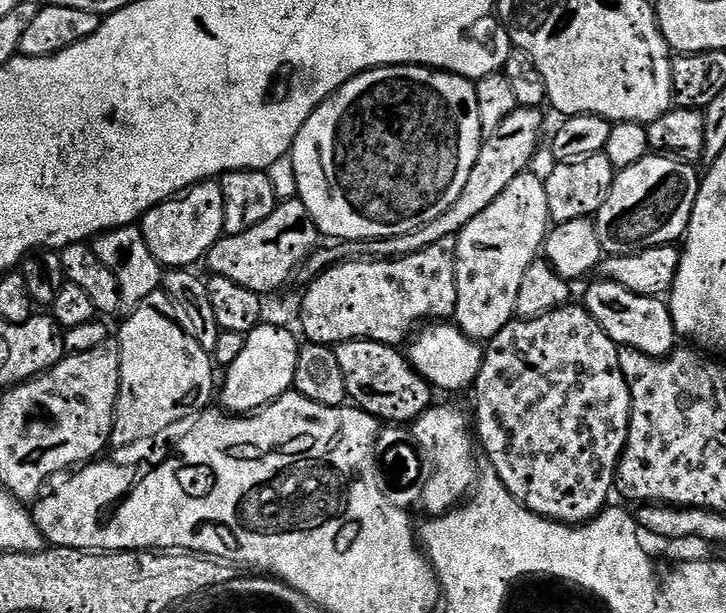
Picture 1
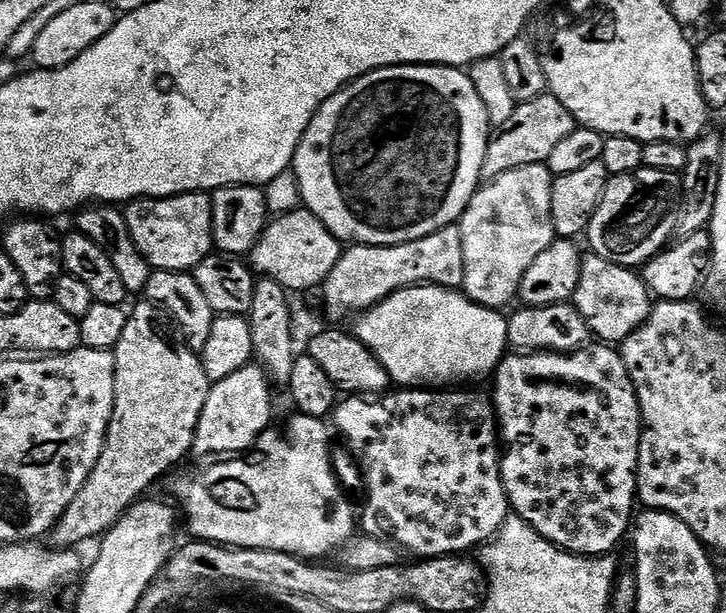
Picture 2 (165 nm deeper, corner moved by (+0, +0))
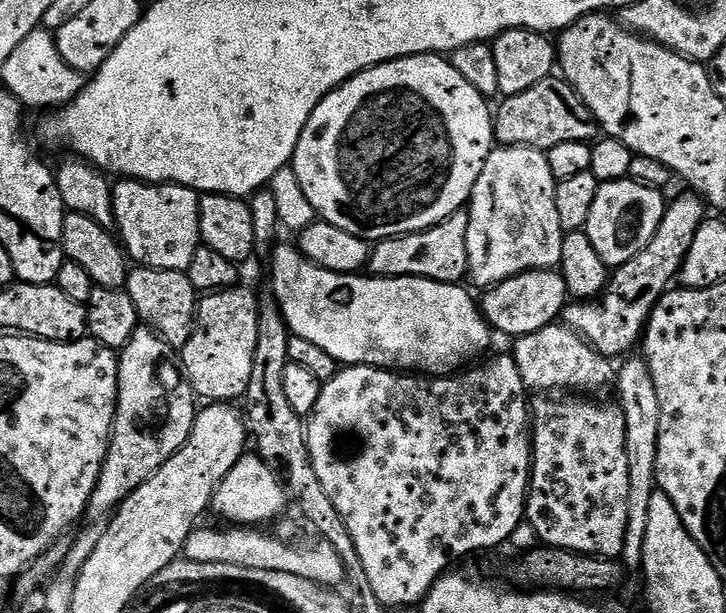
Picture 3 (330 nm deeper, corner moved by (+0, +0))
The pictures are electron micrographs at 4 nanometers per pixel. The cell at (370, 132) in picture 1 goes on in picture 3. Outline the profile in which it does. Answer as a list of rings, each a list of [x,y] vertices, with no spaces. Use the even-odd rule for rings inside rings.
[[[443,55],[407,56],[401,60],[392,60],[389,64],[380,64],[350,77],[318,105],[298,138],[290,167],[294,174],[298,174],[298,182],[302,182],[302,191],[306,193],[306,198],[310,198],[310,206],[314,206],[317,217],[327,224],[338,226],[338,230],[363,236],[369,242],[395,240],[398,236],[425,232],[427,228],[433,228],[455,212],[461,211],[471,201],[478,174],[482,174],[482,166],[486,166],[486,158],[494,147],[494,112],[491,107],[488,109],[488,104],[486,97],[478,94],[478,90],[474,90],[474,86],[470,86],[470,82],[466,82],[458,70],[454,70],[451,59]]]

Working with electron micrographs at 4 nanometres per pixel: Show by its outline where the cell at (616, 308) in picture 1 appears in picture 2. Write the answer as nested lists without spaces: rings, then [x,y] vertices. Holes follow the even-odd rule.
[[[595,254],[585,255],[581,259],[574,306],[578,314],[582,314],[589,333],[597,341],[607,342],[612,346],[619,345],[646,323],[648,315],[652,313],[653,303],[648,287],[633,269],[606,262],[606,258]]]

